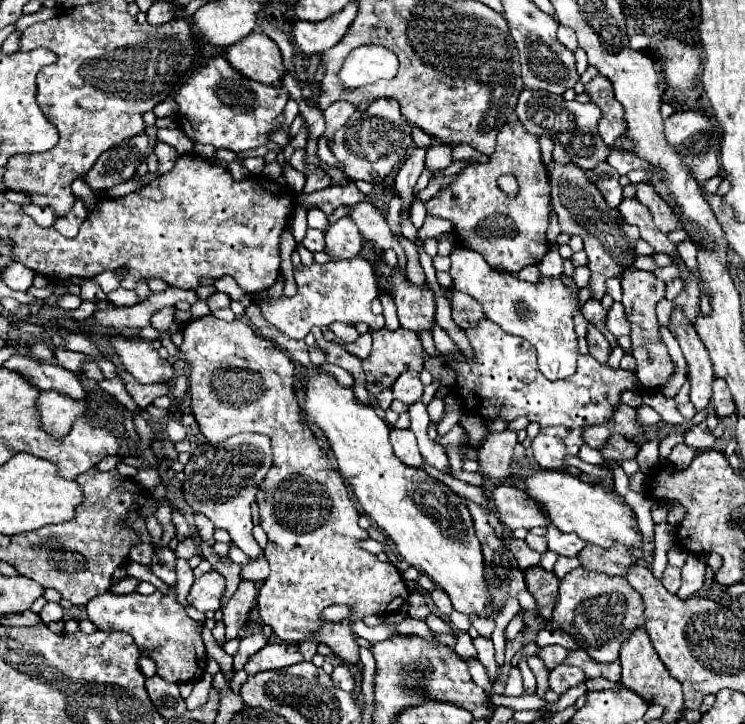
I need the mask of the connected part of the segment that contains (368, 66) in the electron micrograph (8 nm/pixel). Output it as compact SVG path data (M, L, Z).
M359 46L353 50L339 70L343 88L355 90L381 78L389 80L397 74L397 56L383 46Z

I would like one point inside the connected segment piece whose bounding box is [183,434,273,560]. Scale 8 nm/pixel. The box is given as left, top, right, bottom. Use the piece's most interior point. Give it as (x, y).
(221, 480)

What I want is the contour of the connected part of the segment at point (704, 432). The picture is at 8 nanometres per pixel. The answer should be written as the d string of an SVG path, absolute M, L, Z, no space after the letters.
M699 422L699 424L695 424L693 428L689 428L689 430L685 432L685 440L683 440L683 442L685 442L687 446L695 448L697 452L703 452L703 450L711 450L711 448L713 448L715 438L713 438L713 434L709 432L707 424L705 424L705 422Z

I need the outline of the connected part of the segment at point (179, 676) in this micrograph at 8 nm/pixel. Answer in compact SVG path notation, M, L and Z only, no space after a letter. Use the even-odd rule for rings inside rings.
M175 588L167 596L159 590L151 596L106 592L87 604L87 614L99 630L123 630L131 634L141 652L157 662L157 674L171 684L197 682L205 672L207 652L199 634L203 622L195 622L185 614L183 606L175 600Z

